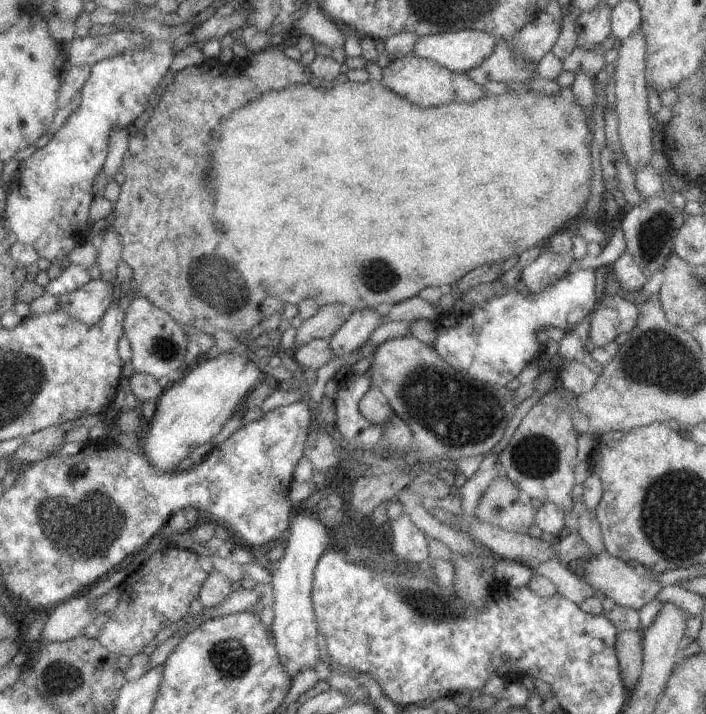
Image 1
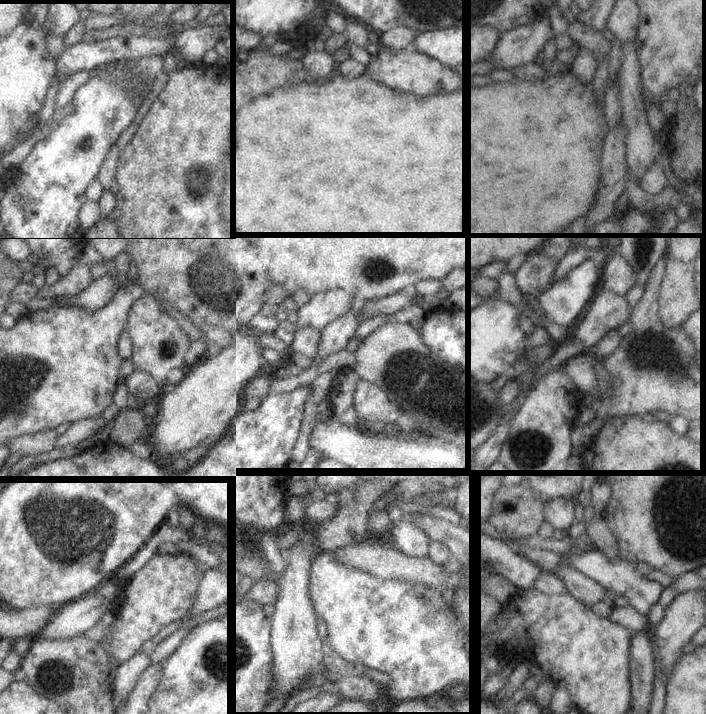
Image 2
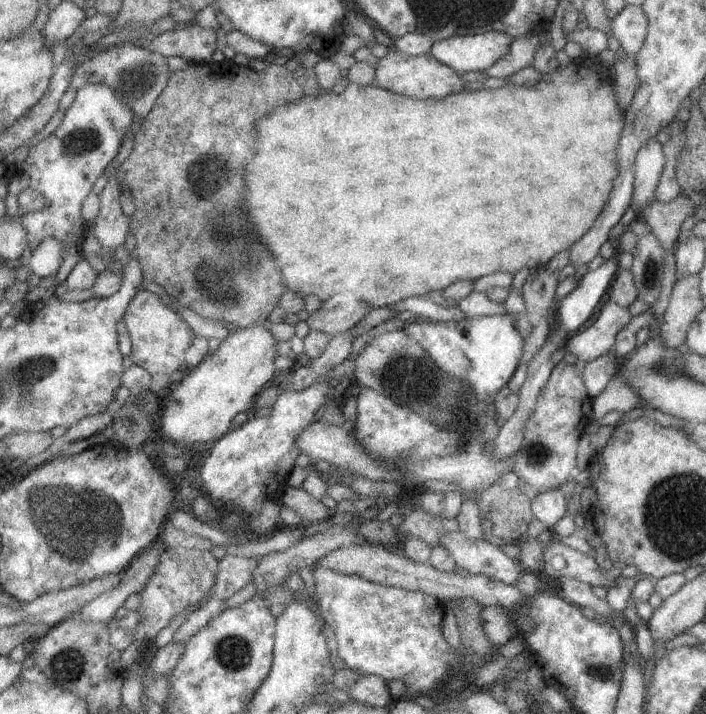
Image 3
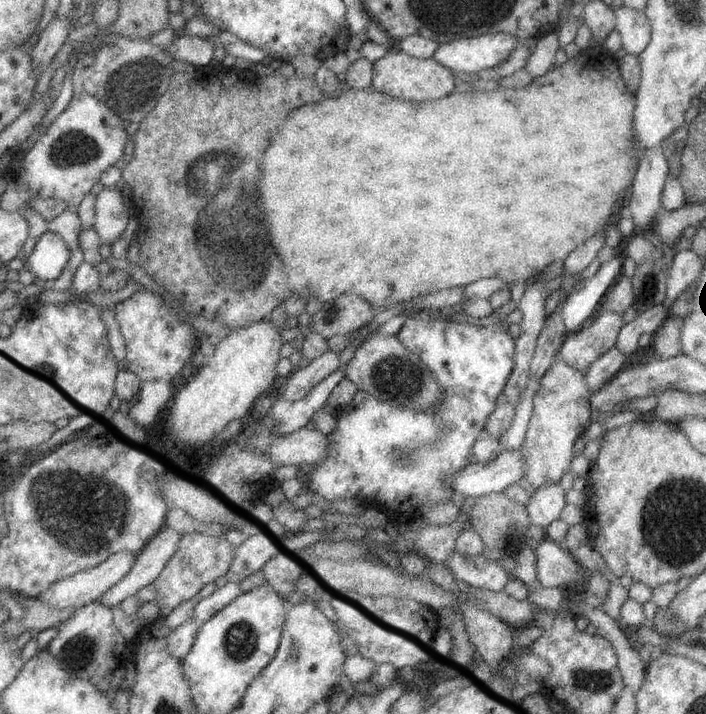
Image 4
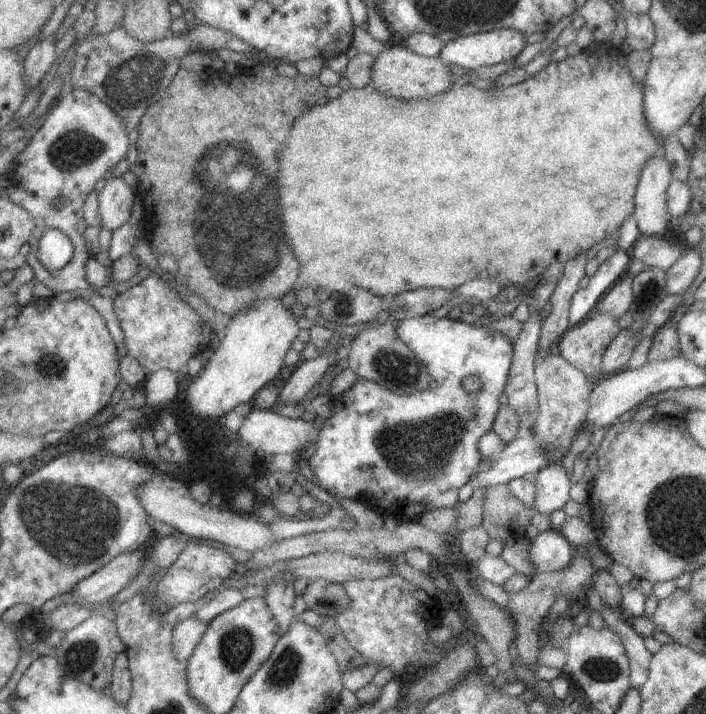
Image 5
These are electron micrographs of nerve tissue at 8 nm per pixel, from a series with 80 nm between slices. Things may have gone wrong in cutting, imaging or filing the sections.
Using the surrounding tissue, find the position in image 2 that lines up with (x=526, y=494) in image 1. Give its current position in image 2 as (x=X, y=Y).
(x=536, y=493)

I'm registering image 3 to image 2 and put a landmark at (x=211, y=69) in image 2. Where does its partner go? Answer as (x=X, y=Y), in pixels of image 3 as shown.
(x=216, y=66)

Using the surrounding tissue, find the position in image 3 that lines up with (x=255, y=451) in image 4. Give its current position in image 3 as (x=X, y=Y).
(x=262, y=440)

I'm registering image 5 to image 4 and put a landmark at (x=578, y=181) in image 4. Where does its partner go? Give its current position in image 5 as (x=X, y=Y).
(x=579, y=179)

